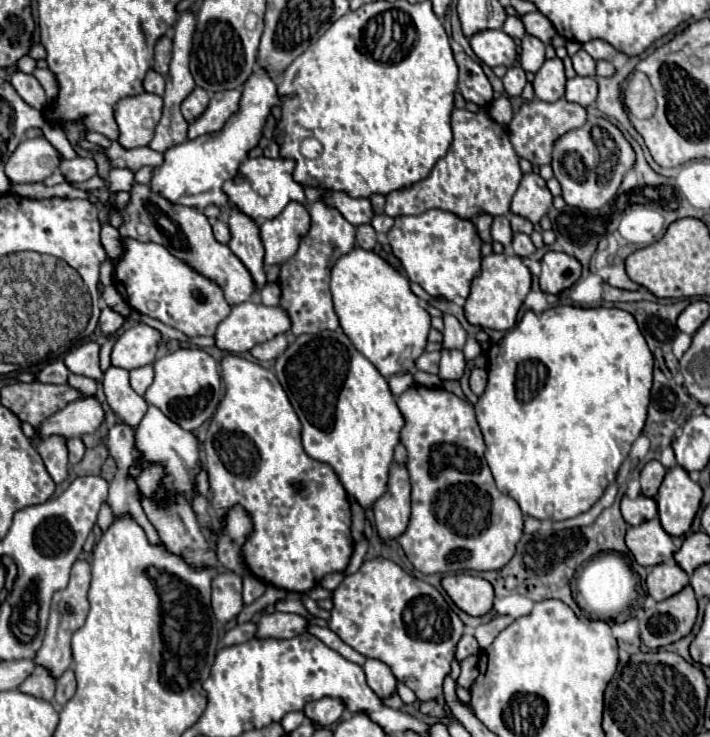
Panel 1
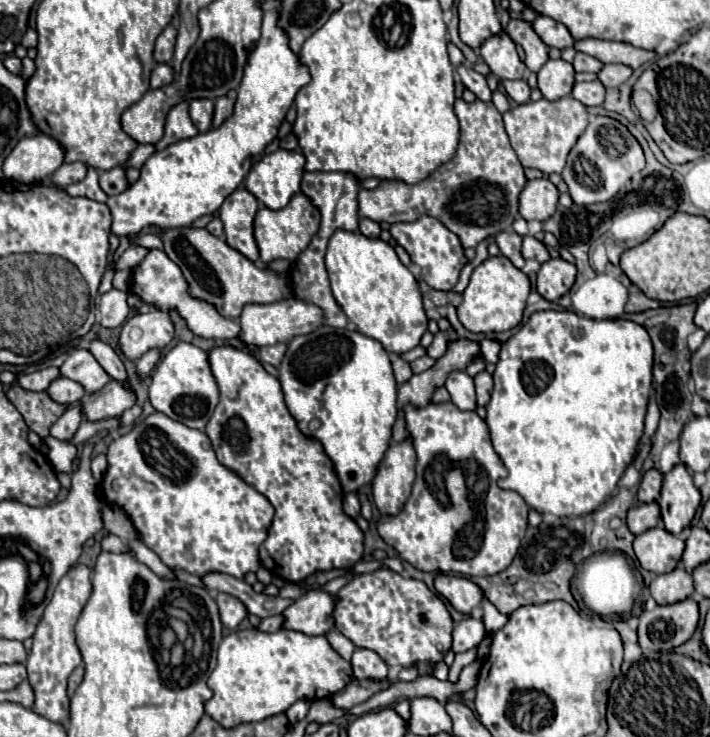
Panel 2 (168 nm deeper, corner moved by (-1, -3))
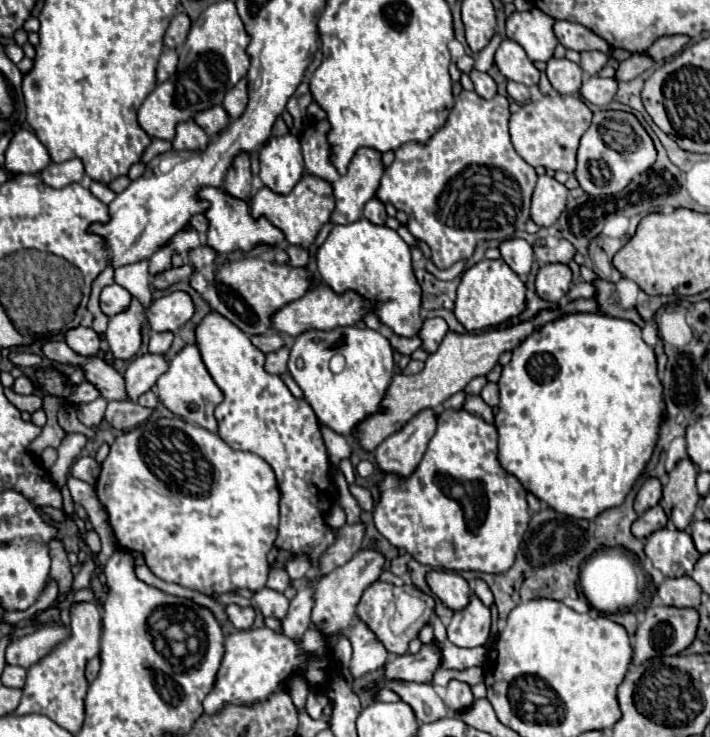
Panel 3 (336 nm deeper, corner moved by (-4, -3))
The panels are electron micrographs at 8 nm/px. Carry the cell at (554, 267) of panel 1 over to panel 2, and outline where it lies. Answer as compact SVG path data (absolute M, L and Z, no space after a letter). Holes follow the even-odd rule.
M560 257L542 263L538 271L538 293L546 301L556 301L566 295L576 279L576 267Z

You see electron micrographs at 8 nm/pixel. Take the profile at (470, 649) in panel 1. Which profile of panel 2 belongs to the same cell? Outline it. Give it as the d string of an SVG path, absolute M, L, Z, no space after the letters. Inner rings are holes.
M466 619L454 625L454 645L452 651L454 653L464 653L472 647L478 647L486 635L484 631L484 623L480 619Z

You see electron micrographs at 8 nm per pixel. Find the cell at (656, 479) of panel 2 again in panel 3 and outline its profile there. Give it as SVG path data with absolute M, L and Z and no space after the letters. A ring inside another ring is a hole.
M647 479L643 483L643 487L639 489L637 497L635 497L635 511L637 515L643 515L649 507L655 507L661 501L661 483L659 479Z

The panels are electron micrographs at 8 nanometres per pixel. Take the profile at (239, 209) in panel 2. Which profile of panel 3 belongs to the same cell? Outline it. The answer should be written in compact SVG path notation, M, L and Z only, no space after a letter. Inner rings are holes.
M239 153L227 175L225 175L225 191L231 193L237 199L249 199L251 195L251 165L249 165L249 153Z

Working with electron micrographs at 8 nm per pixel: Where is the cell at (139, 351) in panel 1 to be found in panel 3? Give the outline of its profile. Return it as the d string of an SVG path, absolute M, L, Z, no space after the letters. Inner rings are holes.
M173 291L153 301L147 311L151 329L155 331L177 331L193 317L193 299L185 291Z

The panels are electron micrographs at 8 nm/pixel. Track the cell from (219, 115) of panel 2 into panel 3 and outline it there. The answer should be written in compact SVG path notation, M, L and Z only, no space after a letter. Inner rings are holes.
M243 77L227 95L223 101L225 111L229 113L231 119L239 119L247 107L247 77Z

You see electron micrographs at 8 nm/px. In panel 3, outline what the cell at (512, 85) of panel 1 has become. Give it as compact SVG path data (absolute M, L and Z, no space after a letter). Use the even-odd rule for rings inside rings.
M509 81L507 83L507 93L513 101L517 101L519 105L527 103L529 101L529 87L525 87L523 83L517 83L517 81Z

